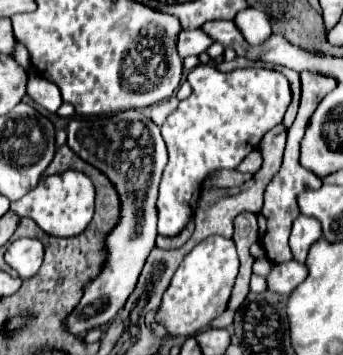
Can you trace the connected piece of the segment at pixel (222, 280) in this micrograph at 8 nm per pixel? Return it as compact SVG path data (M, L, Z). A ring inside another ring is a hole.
M207 238L199 242L183 258L181 266L171 278L171 284L163 294L163 304L157 312L157 320L167 328L167 332L179 334L179 336L191 336L197 330L205 330L213 318L225 312L229 294L237 276L237 268L239 268L239 258L237 258L233 240Z

